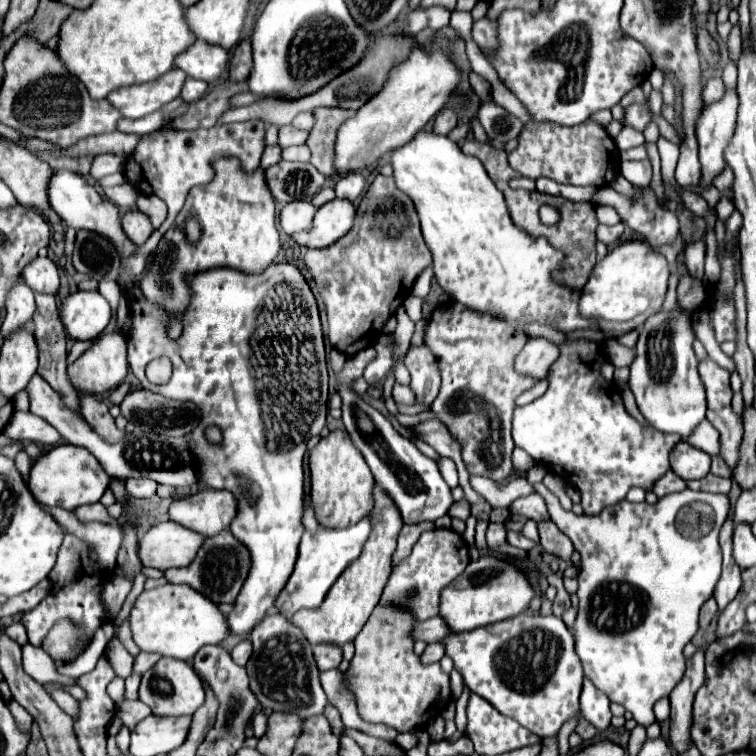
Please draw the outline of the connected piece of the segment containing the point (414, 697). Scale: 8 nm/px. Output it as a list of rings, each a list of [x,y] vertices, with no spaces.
[[[376,606],[360,634],[354,638],[356,654],[346,672],[350,690],[356,696],[358,714],[366,722],[382,722],[408,732],[416,724],[426,724],[430,716],[442,712],[450,700],[450,678],[442,672],[440,664],[422,666],[420,656],[412,652],[414,640],[408,636],[414,618],[408,610],[392,606]]]

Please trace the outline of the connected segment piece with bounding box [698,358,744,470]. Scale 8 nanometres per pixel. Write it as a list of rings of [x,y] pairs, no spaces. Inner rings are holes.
[[[710,358],[700,362],[698,372],[706,386],[706,398],[708,398],[706,418],[718,428],[722,440],[722,458],[728,464],[728,468],[734,470],[738,462],[738,448],[742,442],[744,426],[740,414],[732,410],[730,372],[714,364]]]

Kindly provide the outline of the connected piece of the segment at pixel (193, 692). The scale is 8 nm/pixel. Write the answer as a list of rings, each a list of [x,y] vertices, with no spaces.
[[[160,658],[144,676],[140,684],[140,700],[152,708],[156,716],[184,716],[194,714],[204,702],[204,686],[190,662],[176,658]]]

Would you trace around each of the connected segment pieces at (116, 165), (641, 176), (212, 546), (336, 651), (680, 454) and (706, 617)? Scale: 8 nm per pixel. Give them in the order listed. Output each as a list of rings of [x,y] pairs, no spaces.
[[[100,154],[100,156],[94,156],[90,174],[92,174],[96,180],[102,180],[102,178],[108,176],[108,174],[124,172],[124,162],[126,162],[124,156],[114,156],[114,154]]]
[[[640,160],[640,162],[624,162],[622,164],[622,176],[636,184],[636,186],[648,186],[652,180],[652,166],[648,160]]]
[[[224,530],[216,536],[210,536],[202,542],[196,558],[192,560],[192,564],[184,566],[184,568],[172,568],[164,572],[164,578],[172,584],[188,584],[194,590],[202,592],[206,598],[210,598],[212,602],[220,604],[220,602],[234,602],[246,576],[250,570],[250,552],[248,548],[232,536],[230,530]]]
[[[316,644],[314,646],[314,658],[320,670],[338,668],[342,662],[342,648],[336,644]]]
[[[680,442],[672,448],[670,452],[670,464],[672,470],[682,478],[682,480],[696,480],[696,478],[704,478],[710,472],[710,456],[700,452],[698,448]]]
[[[710,596],[710,600],[704,602],[704,606],[700,608],[700,626],[706,628],[714,614],[716,614],[716,600],[714,600],[714,596]]]

